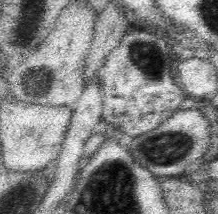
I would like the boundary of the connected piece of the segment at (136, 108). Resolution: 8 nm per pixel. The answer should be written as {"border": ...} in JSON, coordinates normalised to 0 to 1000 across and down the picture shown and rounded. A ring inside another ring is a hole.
{"border":[[[628,117],[587,140],[555,206],[541,206],[532,229],[495,252],[445,336],[440,383],[463,407],[459,453],[468,453],[463,561],[505,579],[509,598],[587,626],[601,645],[706,607],[725,579],[752,570],[752,556],[821,509],[826,477],[853,453],[812,388],[812,364],[794,355],[798,318],[803,285],[784,206],[757,173],[688,131]]]}

